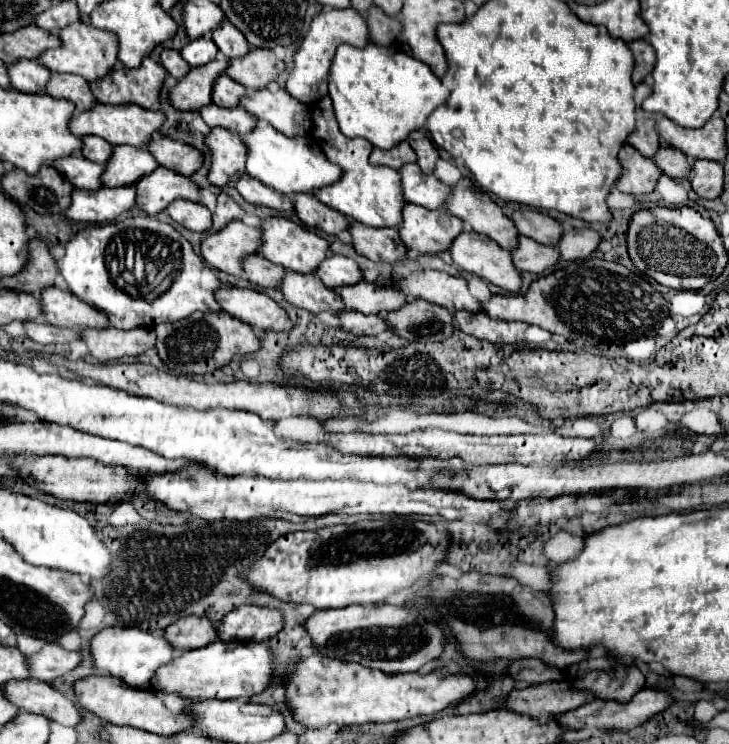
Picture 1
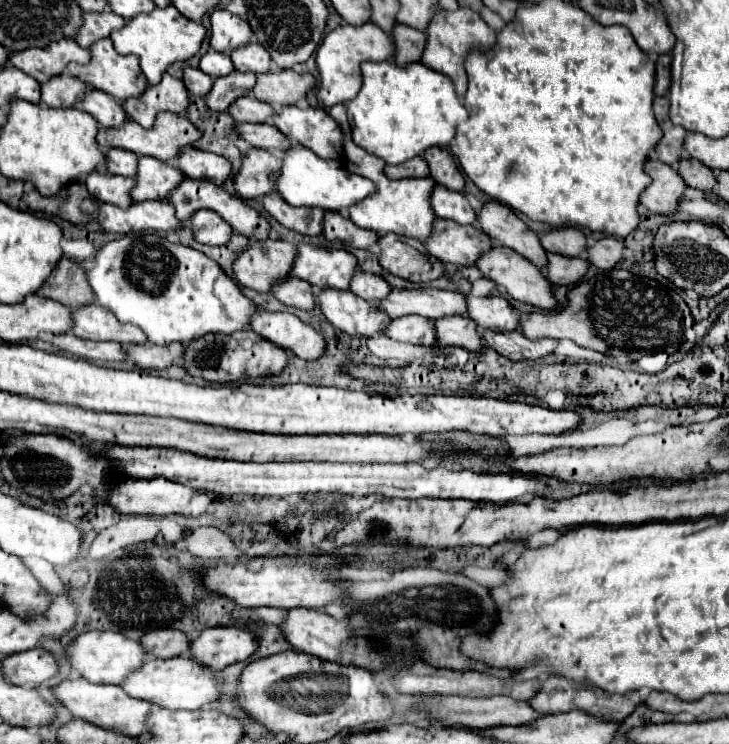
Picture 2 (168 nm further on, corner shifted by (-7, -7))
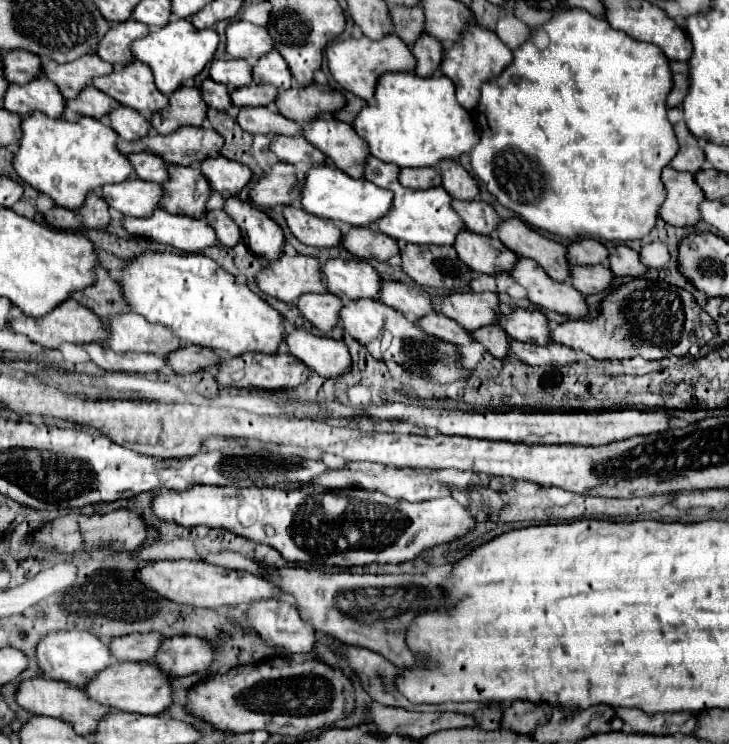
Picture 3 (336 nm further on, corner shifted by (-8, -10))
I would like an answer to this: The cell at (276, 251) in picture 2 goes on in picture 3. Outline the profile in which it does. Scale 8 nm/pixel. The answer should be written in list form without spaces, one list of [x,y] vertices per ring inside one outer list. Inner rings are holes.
[[[287,256],[271,262],[257,274],[257,286],[283,302],[295,302],[307,292],[327,292],[321,274],[321,262],[311,256]]]

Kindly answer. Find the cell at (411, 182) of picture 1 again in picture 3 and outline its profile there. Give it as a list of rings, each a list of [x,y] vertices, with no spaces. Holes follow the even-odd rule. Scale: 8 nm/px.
[[[453,200],[453,208],[459,212],[459,216],[463,218],[465,226],[471,230],[471,232],[477,232],[477,234],[493,234],[501,220],[497,216],[497,212],[493,210],[491,204],[487,202],[479,202],[479,200],[473,200],[473,202],[463,202],[463,200]]]

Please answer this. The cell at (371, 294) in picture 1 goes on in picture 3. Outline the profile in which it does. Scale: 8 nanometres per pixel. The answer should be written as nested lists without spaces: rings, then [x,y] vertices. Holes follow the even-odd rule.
[[[463,292],[445,296],[443,300],[435,300],[435,310],[443,312],[445,316],[451,316],[465,330],[473,332],[475,328],[493,324],[501,316],[501,302],[499,294],[495,292]]]

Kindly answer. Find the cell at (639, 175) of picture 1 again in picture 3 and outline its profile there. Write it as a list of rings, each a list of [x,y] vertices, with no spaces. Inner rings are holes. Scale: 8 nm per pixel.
[[[667,166],[661,178],[667,188],[667,198],[661,204],[659,216],[673,226],[695,226],[701,222],[699,204],[705,200],[705,192],[699,188],[693,174]]]

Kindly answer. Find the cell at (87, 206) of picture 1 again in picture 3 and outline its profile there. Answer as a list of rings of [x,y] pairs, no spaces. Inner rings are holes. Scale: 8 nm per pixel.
[[[161,208],[147,218],[125,218],[123,224],[131,236],[149,238],[151,242],[167,244],[181,252],[201,252],[205,248],[219,246],[215,230],[207,220],[169,214]]]

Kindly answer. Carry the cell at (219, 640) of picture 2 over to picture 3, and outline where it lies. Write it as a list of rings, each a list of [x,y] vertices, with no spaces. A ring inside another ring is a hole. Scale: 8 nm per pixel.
[[[197,636],[165,638],[155,656],[155,666],[169,676],[189,676],[213,662],[213,646]]]

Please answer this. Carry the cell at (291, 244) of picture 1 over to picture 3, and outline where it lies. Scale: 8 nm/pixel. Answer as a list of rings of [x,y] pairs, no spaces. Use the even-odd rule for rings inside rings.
[[[333,258],[323,264],[323,278],[327,290],[343,302],[377,298],[383,282],[379,272],[369,262],[341,258]]]

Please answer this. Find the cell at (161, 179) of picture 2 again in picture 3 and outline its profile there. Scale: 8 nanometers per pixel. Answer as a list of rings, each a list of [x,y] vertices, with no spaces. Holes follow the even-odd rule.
[[[169,166],[169,180],[163,184],[163,208],[171,214],[187,214],[205,218],[207,200],[211,198],[211,184],[199,168]]]

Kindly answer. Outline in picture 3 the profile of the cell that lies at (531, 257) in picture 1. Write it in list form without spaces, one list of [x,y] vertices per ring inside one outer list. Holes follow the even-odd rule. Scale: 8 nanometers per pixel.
[[[607,264],[595,266],[573,266],[571,268],[571,284],[585,296],[605,292],[613,282],[613,272]]]

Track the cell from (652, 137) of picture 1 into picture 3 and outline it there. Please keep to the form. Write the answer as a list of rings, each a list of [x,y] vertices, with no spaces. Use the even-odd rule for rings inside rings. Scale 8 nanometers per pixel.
[[[671,108],[669,120],[675,128],[675,134],[677,134],[677,140],[679,140],[679,146],[681,146],[679,154],[671,160],[671,168],[697,174],[705,164],[705,152],[699,146],[699,140],[687,130],[685,120],[681,116],[681,108]]]

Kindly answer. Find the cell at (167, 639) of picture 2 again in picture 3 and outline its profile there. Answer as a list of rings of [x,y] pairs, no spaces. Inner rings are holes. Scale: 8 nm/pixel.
[[[157,632],[151,634],[127,634],[119,638],[111,638],[109,650],[115,660],[133,660],[133,662],[149,662],[157,654],[163,636]]]

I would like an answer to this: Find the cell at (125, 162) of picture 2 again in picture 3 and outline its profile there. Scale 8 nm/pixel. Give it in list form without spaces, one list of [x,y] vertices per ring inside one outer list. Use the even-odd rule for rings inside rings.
[[[137,152],[137,154],[129,154],[129,162],[133,164],[137,178],[141,178],[141,180],[159,182],[159,184],[169,180],[167,162],[161,156],[153,156],[153,154],[147,154],[147,152]]]

